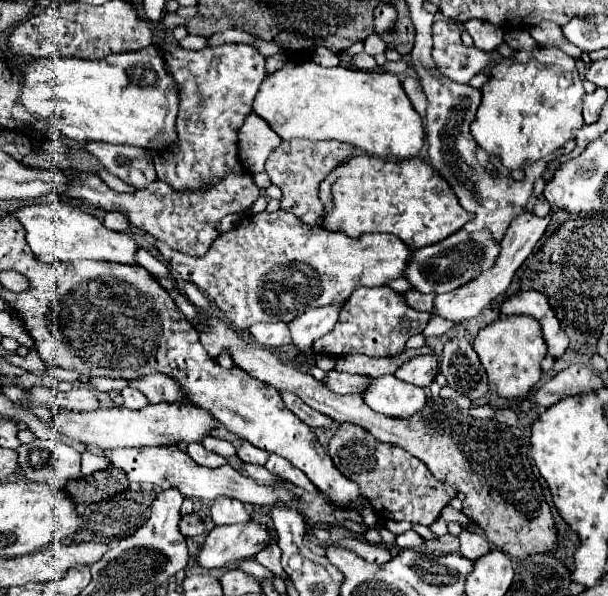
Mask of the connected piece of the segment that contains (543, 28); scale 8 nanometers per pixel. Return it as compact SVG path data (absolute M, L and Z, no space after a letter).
M548 20L542 21L532 26L529 32L539 44L556 45L572 58L581 58L581 50L564 37L561 27L557 24Z

